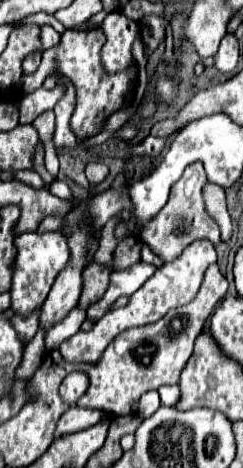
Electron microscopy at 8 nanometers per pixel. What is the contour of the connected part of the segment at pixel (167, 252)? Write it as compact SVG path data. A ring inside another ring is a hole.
M194 162L192 166L188 166L182 174L182 178L178 180L176 186L172 186L170 198L166 202L166 206L160 210L160 214L156 214L156 218L152 218L152 222L148 222L142 232L140 238L152 248L152 252L164 262L174 260L190 242L198 240L198 238L208 238L214 244L218 244L220 240L220 228L218 224L210 218L210 214L204 208L204 200L202 200L202 186L206 184L206 172L204 166L200 166L200 162Z

